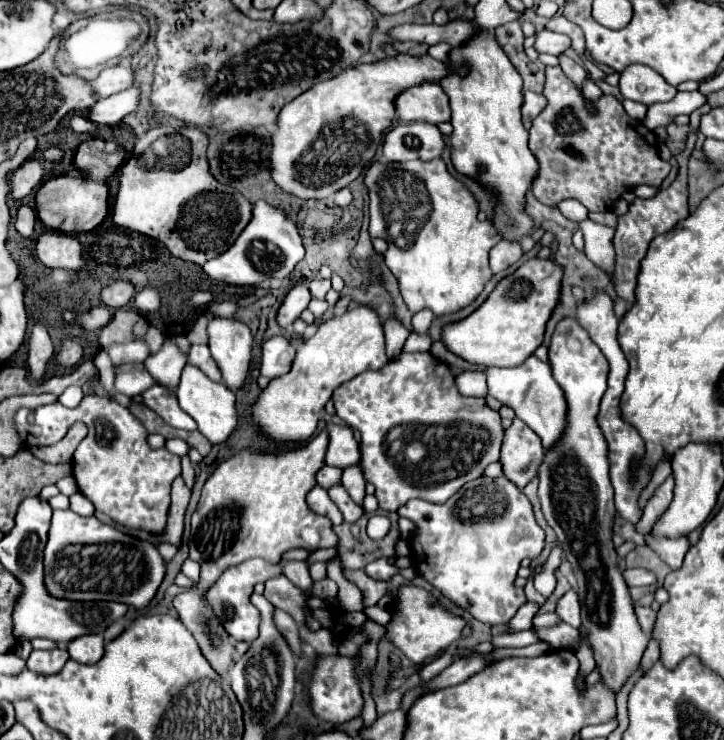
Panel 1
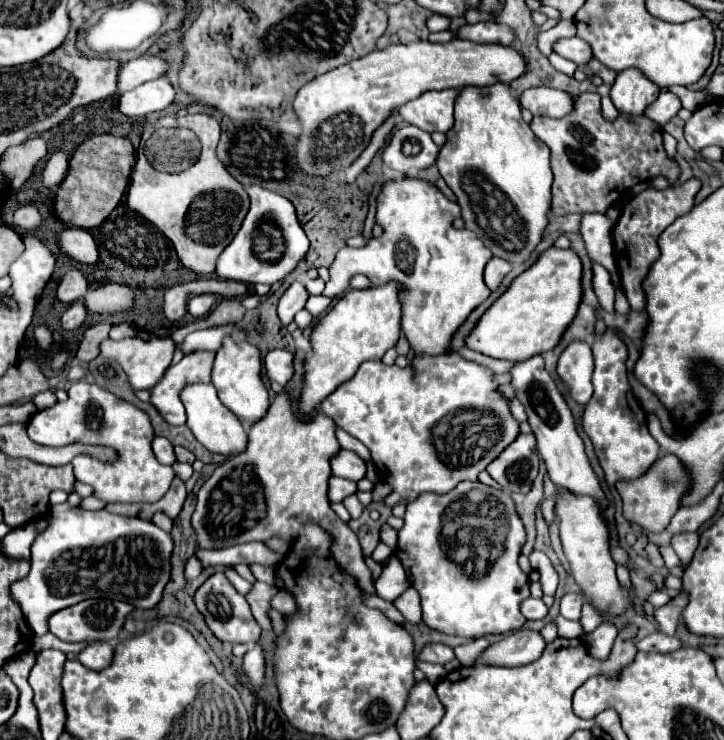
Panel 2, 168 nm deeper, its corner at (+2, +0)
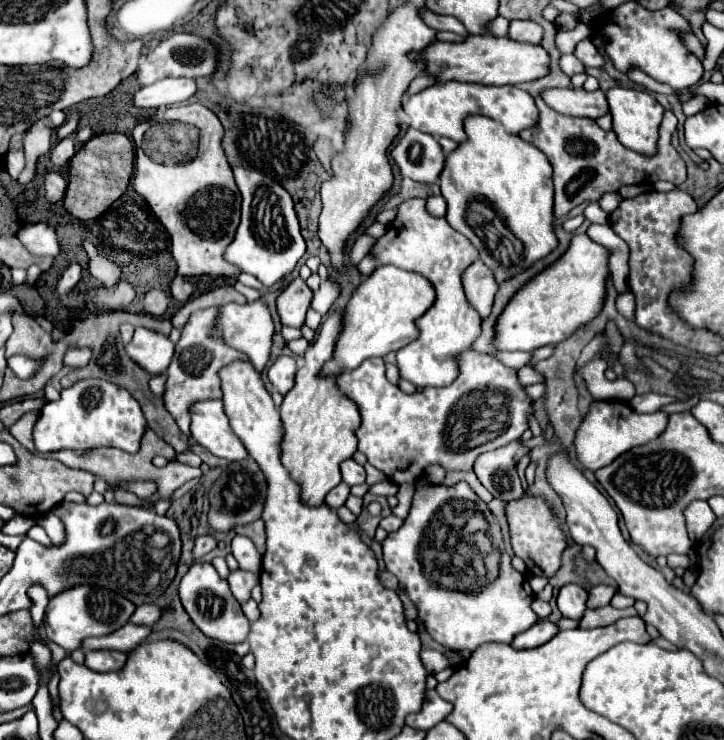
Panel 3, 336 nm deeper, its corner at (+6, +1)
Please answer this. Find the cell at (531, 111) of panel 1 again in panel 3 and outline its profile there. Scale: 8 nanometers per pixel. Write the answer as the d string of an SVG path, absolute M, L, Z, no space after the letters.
M543 89L541 99L561 115L597 119L607 113L607 101L601 89L593 93L585 89Z

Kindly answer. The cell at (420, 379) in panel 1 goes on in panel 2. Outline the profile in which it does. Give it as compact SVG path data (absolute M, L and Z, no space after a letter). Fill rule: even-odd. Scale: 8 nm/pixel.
M455 352L413 358L411 364L413 368L399 368L385 366L383 362L363 362L357 374L329 394L319 406L339 428L371 450L381 480L393 486L393 492L385 498L387 506L395 506L403 498L413 502L421 492L445 494L463 480L477 480L477 474L521 434L519 422L509 410L509 400L499 392L495 372L487 366L465 360ZM475 410L491 410L491 418L475 418Z

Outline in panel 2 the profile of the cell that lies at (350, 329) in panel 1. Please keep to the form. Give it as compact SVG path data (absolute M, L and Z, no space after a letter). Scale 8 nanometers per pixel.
M387 282L367 290L351 290L315 324L311 334L313 358L309 360L299 398L301 414L311 414L337 386L353 378L361 362L381 360L383 354L397 344L401 334L401 292L403 284L399 282Z

